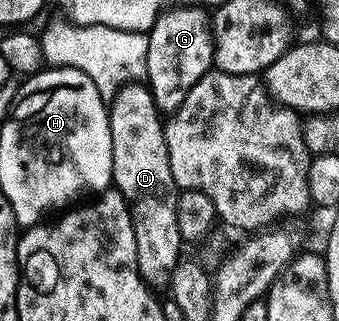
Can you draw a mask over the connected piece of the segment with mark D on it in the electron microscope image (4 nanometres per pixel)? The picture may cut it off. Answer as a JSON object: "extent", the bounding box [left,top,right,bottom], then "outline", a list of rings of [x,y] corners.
{"extent":[108,84,183,292],"outline":[[[130,84],[117,93],[108,107],[109,127],[111,128],[111,148],[113,149],[112,185],[125,198],[129,205],[129,215],[135,228],[135,248],[137,267],[145,285],[161,292],[168,287],[177,263],[182,261],[181,246],[183,239],[179,232],[179,220],[175,216],[178,189],[175,176],[171,176],[171,156],[167,156],[165,122],[162,111],[158,110],[153,91],[145,84]]]}

